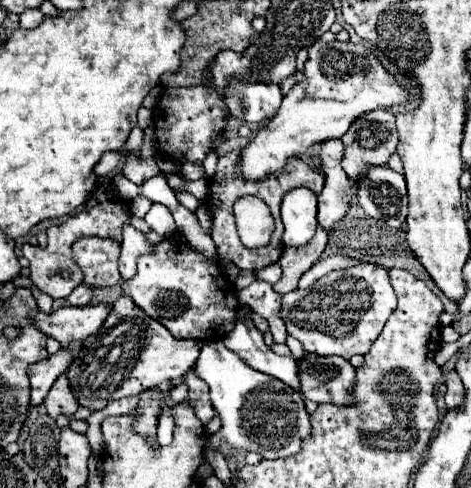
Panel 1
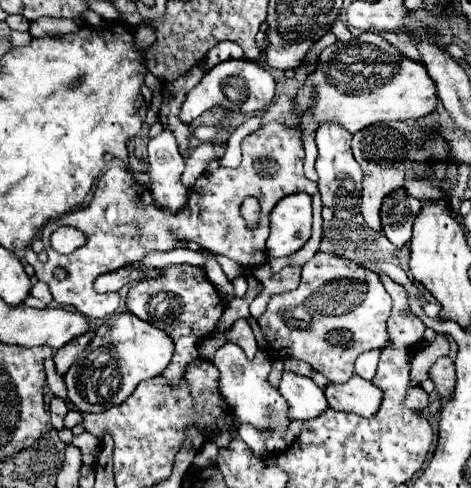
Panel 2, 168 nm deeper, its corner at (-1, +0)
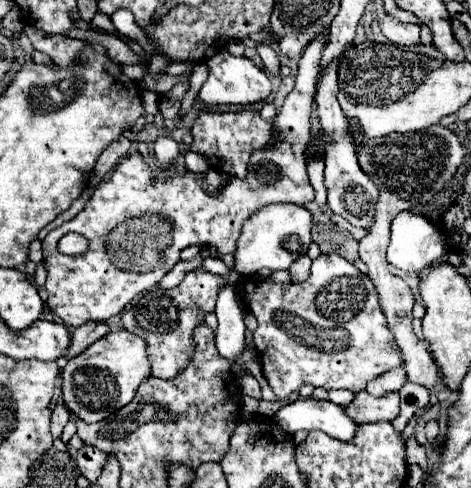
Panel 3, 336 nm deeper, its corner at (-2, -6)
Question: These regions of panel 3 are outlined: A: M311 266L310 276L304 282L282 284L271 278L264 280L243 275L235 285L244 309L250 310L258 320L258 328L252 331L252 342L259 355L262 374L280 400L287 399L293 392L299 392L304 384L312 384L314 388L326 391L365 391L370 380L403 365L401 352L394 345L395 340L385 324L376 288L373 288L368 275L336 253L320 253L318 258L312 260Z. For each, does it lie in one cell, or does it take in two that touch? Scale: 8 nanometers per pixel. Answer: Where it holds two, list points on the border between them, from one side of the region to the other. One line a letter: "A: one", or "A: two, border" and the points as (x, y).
A: one

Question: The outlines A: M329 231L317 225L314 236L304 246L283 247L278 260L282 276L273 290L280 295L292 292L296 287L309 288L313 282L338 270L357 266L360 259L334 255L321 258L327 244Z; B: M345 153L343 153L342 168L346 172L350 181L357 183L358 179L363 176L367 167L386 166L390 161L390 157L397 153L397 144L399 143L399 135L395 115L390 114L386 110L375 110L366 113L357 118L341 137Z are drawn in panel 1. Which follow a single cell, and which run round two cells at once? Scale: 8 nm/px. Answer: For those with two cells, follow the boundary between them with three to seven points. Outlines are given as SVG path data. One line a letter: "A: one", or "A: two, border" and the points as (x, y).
A: two, border (321, 258), (299, 278), (298, 286)
B: one

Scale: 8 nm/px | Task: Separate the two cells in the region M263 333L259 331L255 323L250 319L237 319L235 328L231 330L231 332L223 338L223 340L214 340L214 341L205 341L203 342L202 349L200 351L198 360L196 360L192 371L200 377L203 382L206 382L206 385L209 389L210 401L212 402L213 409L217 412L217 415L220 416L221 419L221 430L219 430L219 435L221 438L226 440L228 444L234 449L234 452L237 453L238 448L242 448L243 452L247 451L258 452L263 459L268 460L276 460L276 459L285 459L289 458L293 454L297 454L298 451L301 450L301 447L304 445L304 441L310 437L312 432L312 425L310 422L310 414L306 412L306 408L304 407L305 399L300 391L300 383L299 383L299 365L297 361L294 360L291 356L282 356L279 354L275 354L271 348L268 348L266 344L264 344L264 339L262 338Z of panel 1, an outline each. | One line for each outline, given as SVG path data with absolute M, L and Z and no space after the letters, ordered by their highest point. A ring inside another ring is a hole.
M237 319L235 328L223 338L224 345L233 350L247 366L272 376L300 391L299 365L291 356L275 354L264 344L263 333L250 319Z
M223 340L203 342L198 360L196 360L192 371L200 377L209 389L210 401L213 409L221 419L221 430L219 435L226 440L228 444L237 453L238 448L243 452L258 452L263 459L276 460L289 458L297 454L304 445L304 441L310 437L312 425L310 414L304 407L305 399L301 391L291 390L290 386L283 384L282 381L272 376L267 376L259 370L247 366L238 354L233 350L227 349Z

